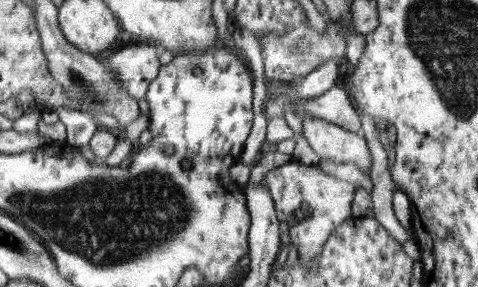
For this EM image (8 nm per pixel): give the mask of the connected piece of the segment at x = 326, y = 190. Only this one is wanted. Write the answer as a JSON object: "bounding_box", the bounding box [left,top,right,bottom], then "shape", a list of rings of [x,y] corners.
{"bounding_box":[263,162,358,262],"shape":[[[289,162],[280,169],[269,170],[263,180],[272,195],[277,218],[280,221],[288,220],[298,208],[309,209],[309,215],[303,225],[291,226],[288,229],[290,241],[296,246],[301,262],[315,260],[315,256],[323,251],[330,233],[335,232],[344,221],[352,218],[353,199],[357,196],[358,187],[352,182],[345,182],[324,173],[318,166]]]}

